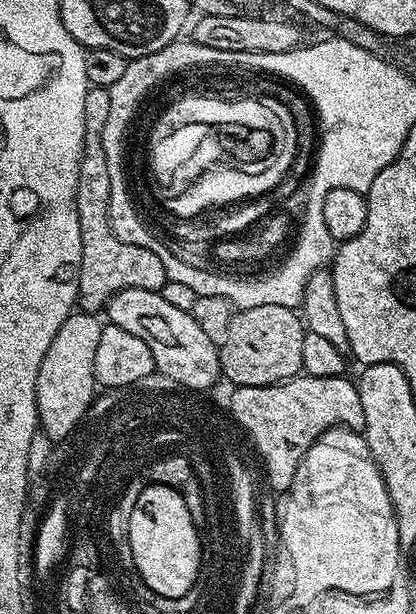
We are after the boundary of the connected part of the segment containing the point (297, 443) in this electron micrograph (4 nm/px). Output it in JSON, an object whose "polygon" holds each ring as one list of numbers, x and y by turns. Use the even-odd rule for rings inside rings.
{"polygon":[[303,374,298,378,291,378,288,382,279,382,275,386,237,386,234,387,234,397,235,414,238,414,243,423,246,423,247,427,250,427,251,433,255,434,255,438,258,439,257,449,263,449,263,457,267,459,267,469,271,472,272,481,275,486,280,486,284,492,293,484,293,476,297,472,297,464,301,464,301,460,305,456,307,449,323,433,335,427,347,427,348,430,358,431,365,424,365,408,361,408,361,396,359,395,358,385,352,379,350,382,347,376,334,378,333,376,309,376,308,374]]}

